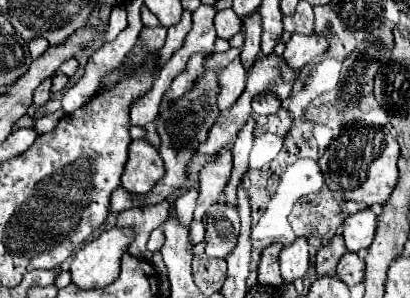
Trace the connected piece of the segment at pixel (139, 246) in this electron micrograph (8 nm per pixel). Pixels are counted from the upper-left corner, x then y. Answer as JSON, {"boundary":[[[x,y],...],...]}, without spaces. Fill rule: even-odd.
{"boundary":[[[161,201],[155,205],[145,207],[133,207],[127,211],[121,211],[117,215],[119,227],[133,227],[135,229],[135,241],[133,247],[129,247],[129,253],[137,259],[151,259],[151,251],[147,249],[147,239],[153,229],[161,227],[169,215],[169,201]]]}

